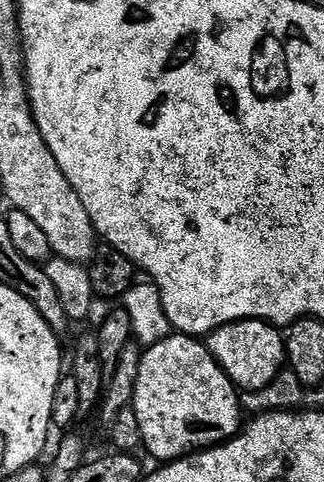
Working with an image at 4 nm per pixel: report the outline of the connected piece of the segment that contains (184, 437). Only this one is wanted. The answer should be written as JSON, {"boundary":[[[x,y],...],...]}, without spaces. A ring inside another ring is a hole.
{"boundary":[[[172,335],[161,343],[150,346],[141,359],[141,371],[137,375],[133,408],[137,423],[141,423],[142,448],[148,449],[159,463],[170,463],[196,452],[222,445],[239,434],[245,424],[245,410],[241,393],[229,379],[219,360],[207,350],[202,340],[186,335]]]}

